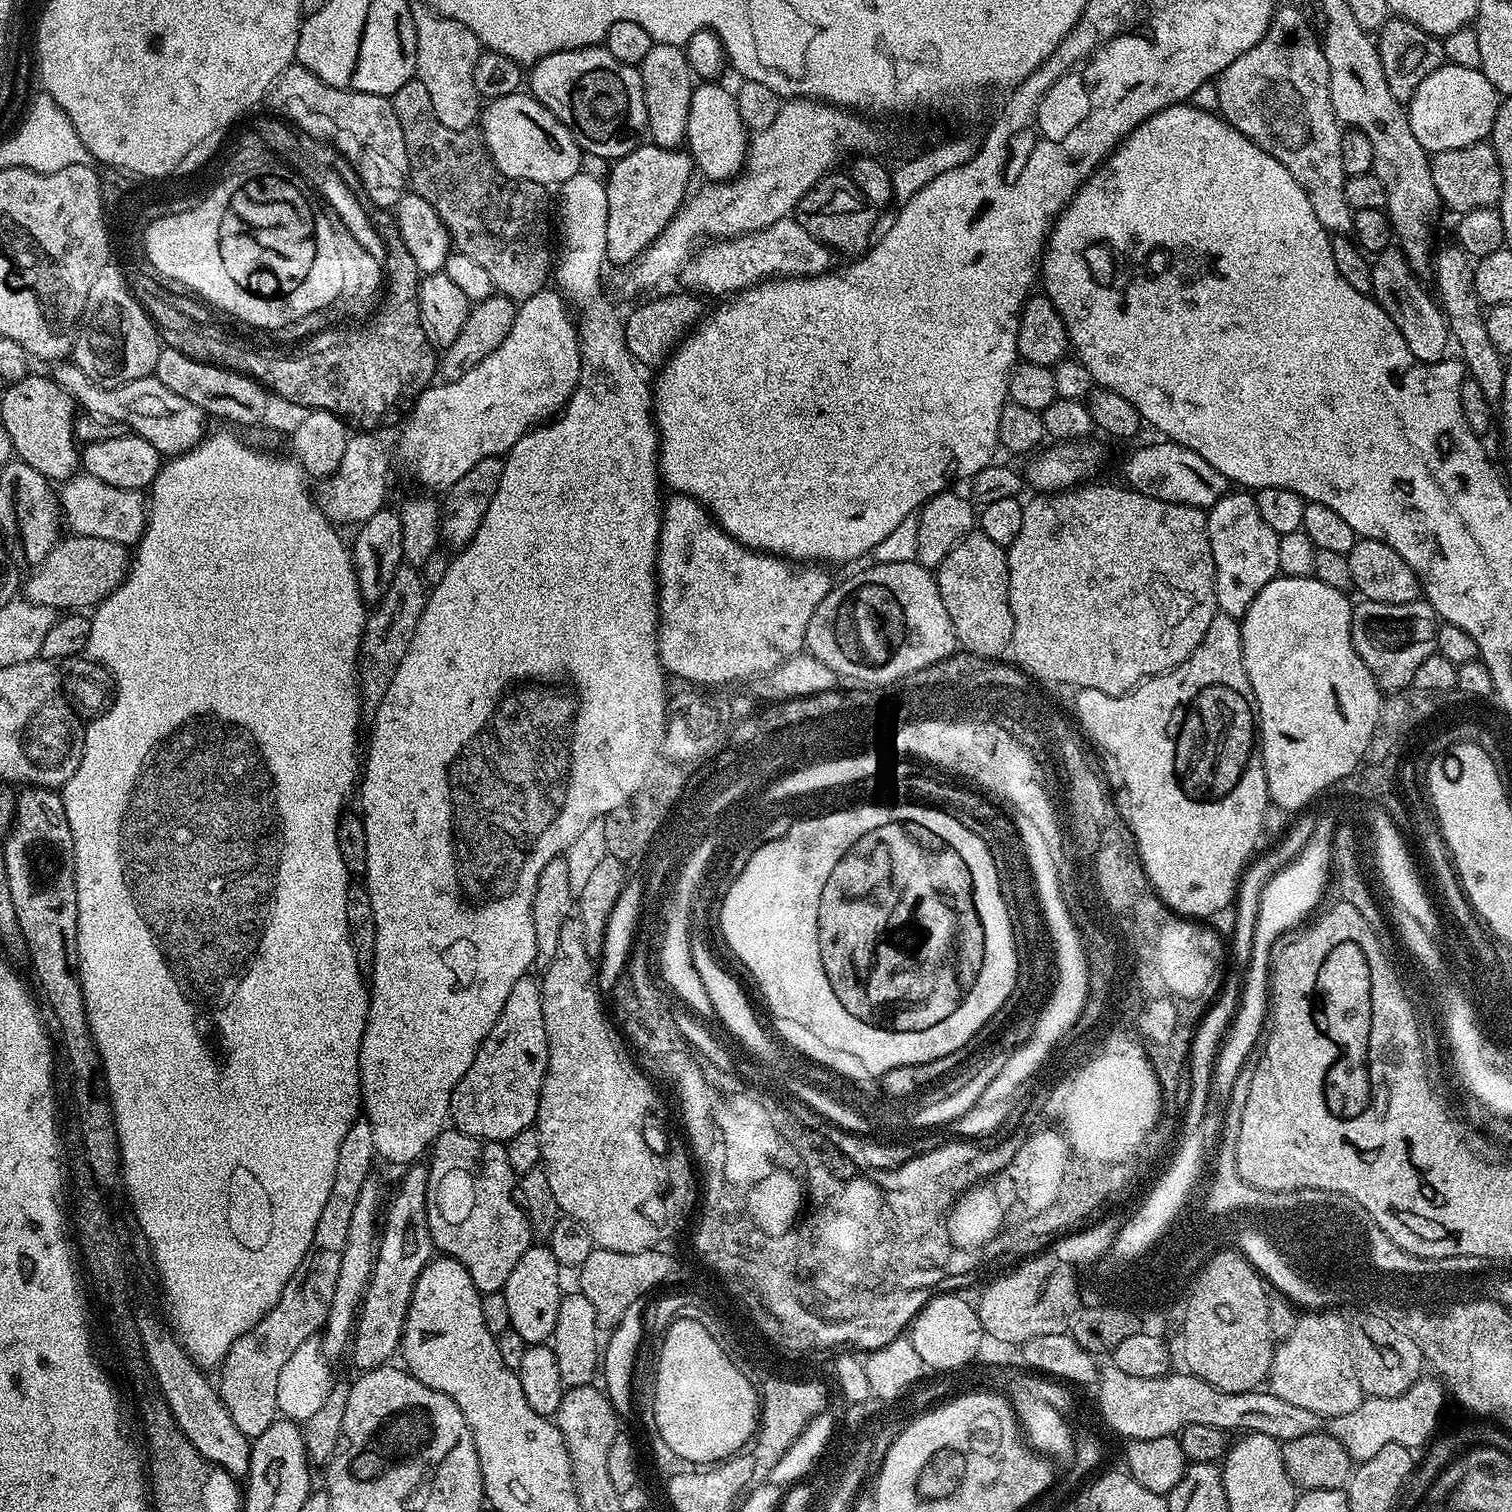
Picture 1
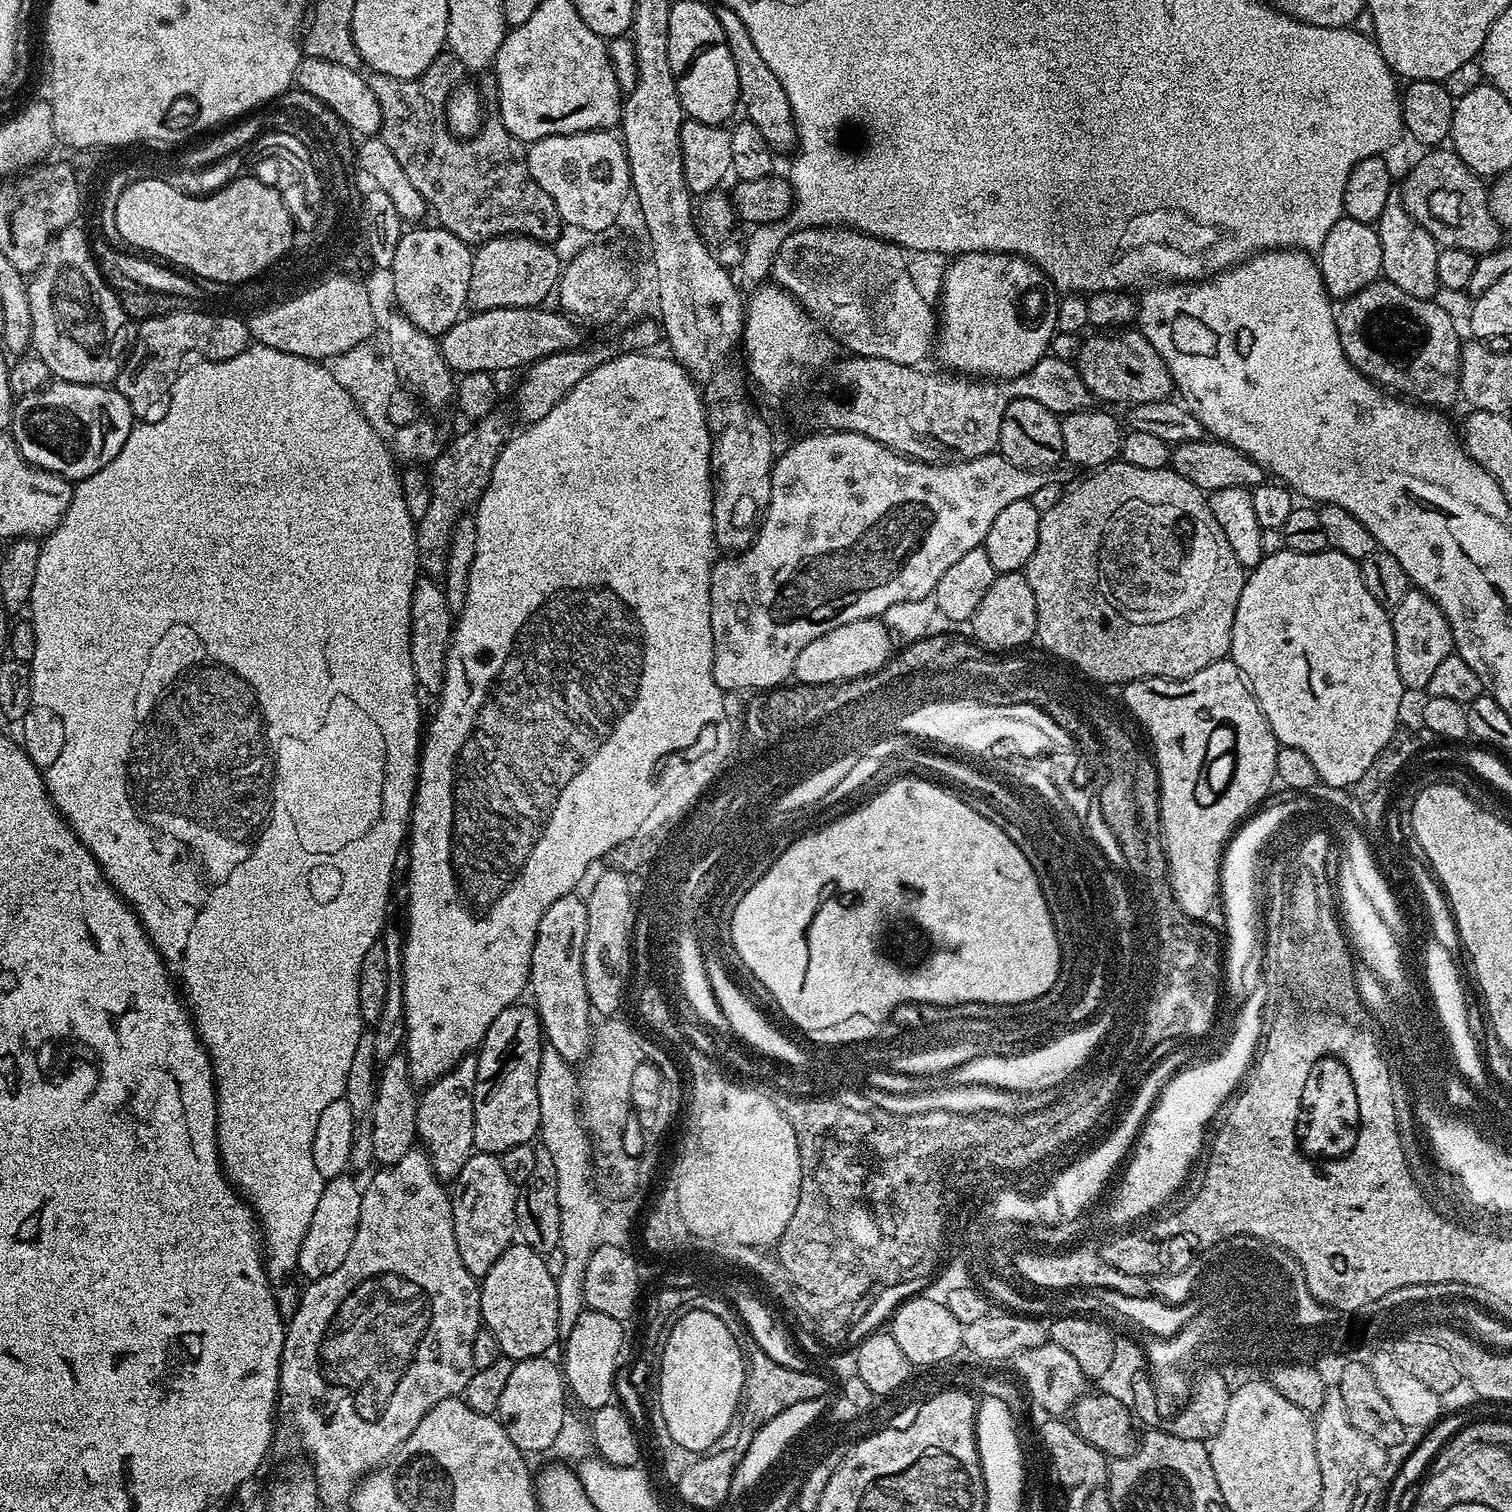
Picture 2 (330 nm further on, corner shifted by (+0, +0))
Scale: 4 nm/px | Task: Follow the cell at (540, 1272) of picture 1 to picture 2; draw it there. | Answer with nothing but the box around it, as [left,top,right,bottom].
[479,1242,561,1361]

